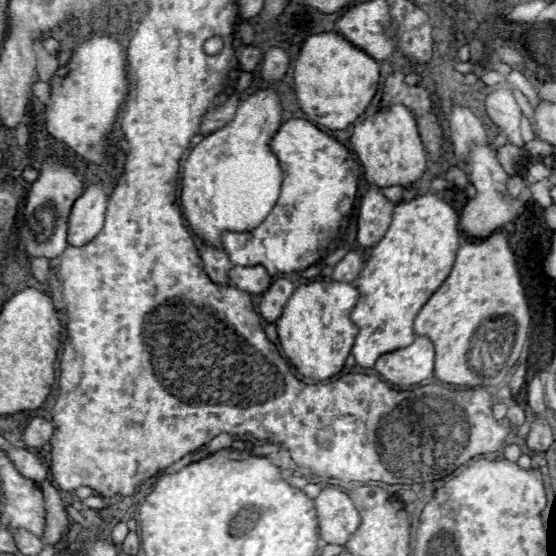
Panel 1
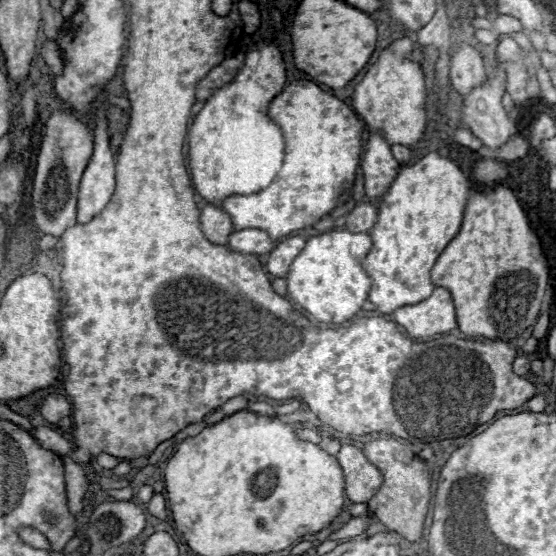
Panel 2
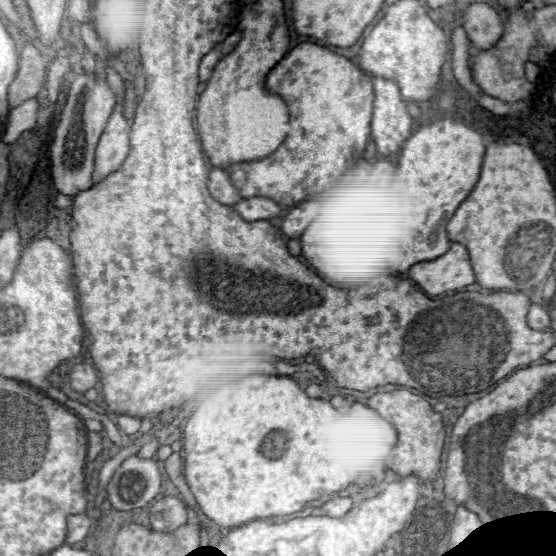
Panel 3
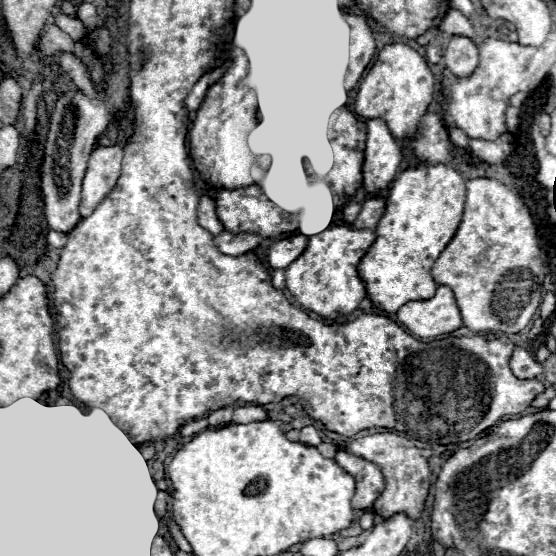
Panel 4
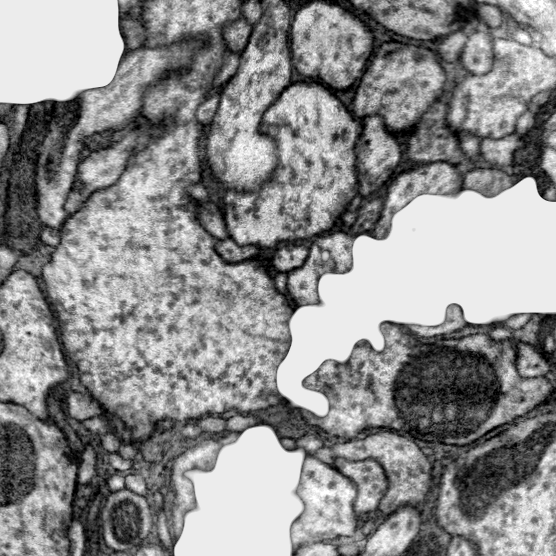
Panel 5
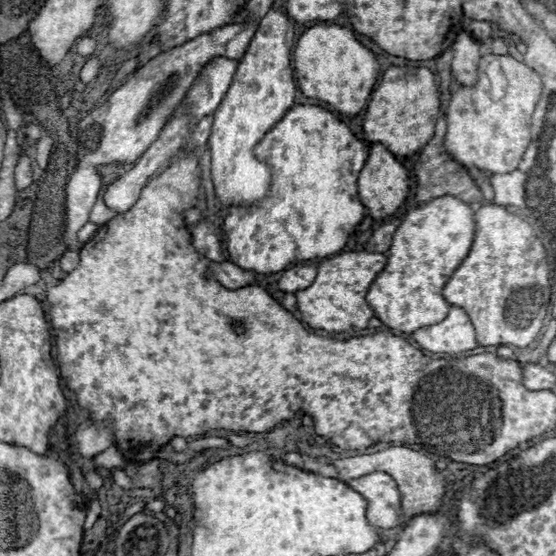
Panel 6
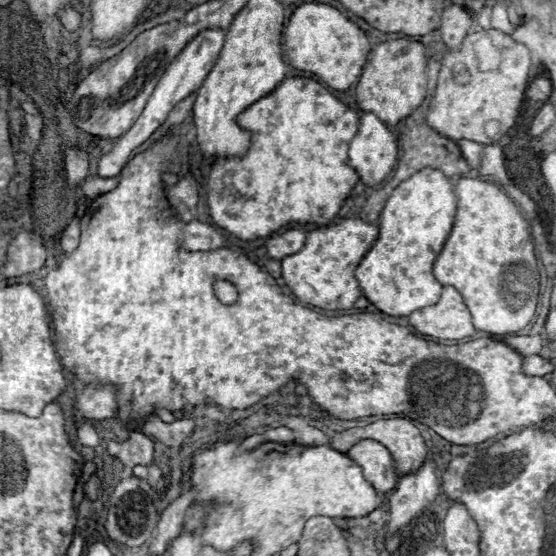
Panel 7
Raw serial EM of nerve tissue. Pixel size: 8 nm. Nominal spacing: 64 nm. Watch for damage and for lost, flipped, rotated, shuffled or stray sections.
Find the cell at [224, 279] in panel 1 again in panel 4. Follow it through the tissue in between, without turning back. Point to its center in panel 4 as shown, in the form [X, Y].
[207, 208]

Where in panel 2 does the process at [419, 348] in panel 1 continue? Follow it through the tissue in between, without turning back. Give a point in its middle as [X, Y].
[436, 316]

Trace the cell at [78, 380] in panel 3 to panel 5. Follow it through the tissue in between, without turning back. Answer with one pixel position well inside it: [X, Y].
[81, 407]

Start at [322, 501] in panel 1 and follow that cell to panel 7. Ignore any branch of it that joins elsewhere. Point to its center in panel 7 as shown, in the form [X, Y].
[377, 462]

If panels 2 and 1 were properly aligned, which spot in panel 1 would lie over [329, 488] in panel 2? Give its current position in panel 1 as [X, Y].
[307, 531]

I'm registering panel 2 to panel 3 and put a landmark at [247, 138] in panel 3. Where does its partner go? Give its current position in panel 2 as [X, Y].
[240, 167]

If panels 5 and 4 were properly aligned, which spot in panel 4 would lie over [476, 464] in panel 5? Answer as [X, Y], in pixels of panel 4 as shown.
[472, 465]

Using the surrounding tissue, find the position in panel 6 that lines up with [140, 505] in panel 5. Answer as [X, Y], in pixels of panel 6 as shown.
[152, 529]

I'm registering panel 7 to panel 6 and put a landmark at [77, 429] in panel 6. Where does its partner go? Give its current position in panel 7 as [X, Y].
[73, 402]

